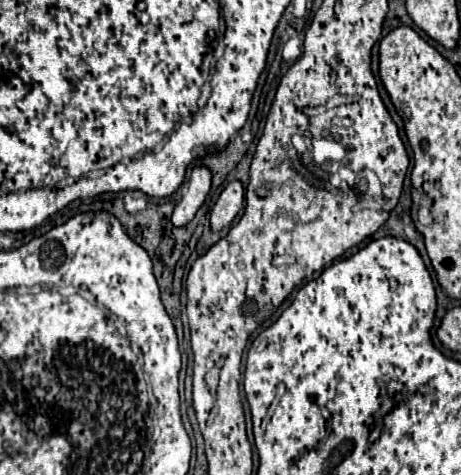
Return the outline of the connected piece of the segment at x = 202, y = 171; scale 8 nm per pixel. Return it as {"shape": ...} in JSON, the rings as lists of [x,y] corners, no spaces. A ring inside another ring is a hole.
{"shape":[[[195,166],[189,176],[187,190],[173,210],[173,216],[171,216],[173,226],[185,226],[187,222],[193,220],[195,212],[205,202],[209,188],[211,188],[211,170],[207,166]]]}

